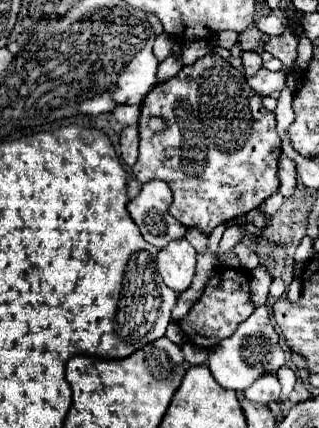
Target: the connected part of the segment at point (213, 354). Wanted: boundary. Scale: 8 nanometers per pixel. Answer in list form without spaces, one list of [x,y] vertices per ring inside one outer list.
[[[267,305],[257,307],[255,313],[247,321],[243,321],[231,337],[217,343],[217,347],[211,347],[207,365],[221,387],[233,389],[237,393],[243,393],[263,373],[281,369],[285,365],[285,351],[281,347],[281,337],[271,323],[269,307]]]

